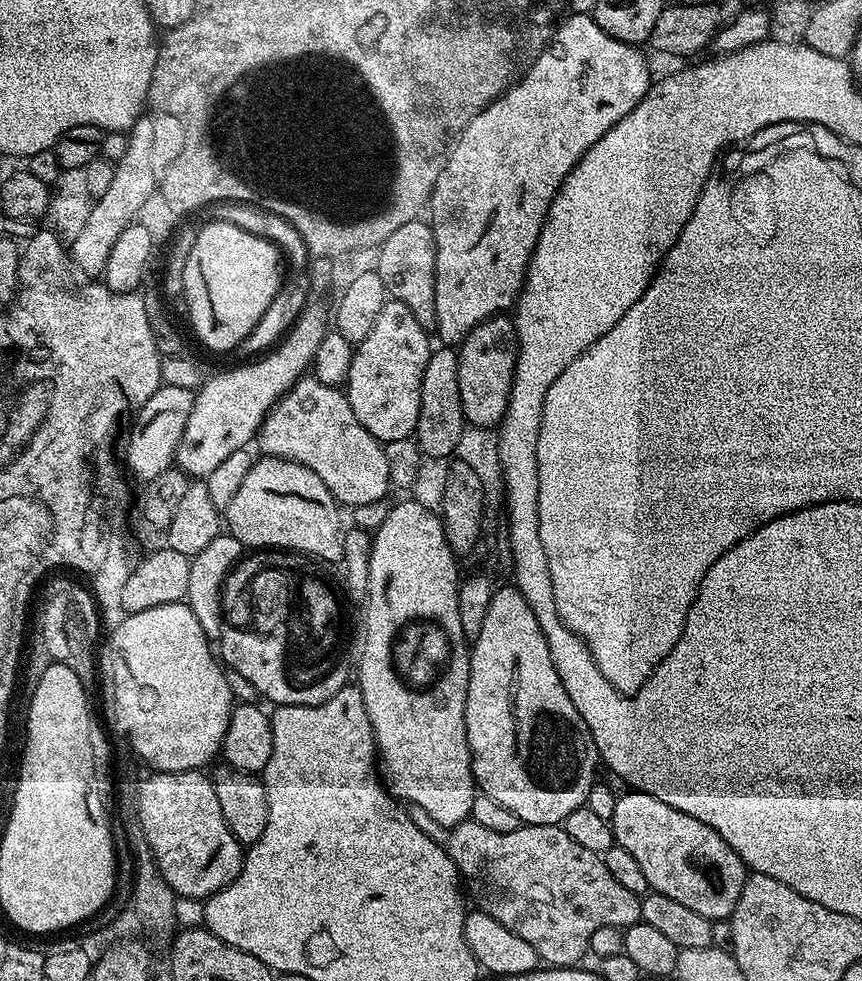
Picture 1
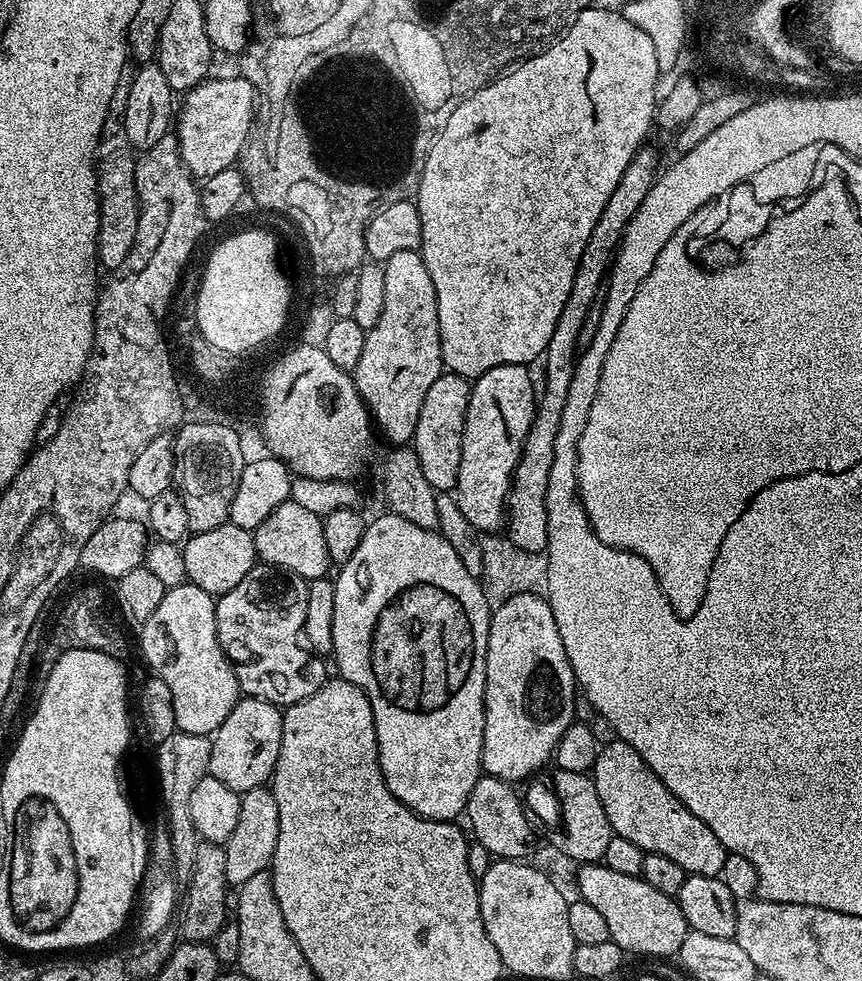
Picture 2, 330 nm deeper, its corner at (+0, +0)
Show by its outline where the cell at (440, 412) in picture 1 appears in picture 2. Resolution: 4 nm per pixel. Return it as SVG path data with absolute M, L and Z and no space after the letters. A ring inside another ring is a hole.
M445 370L440 373L438 378L434 378L434 383L430 385L430 390L426 390L422 410L418 413L418 426L412 435L410 447L412 451L418 454L418 462L422 466L422 475L425 476L426 482L430 482L430 486L440 494L451 493L456 487L458 466L462 462L462 434L464 433L464 423L466 422L466 410L470 406L471 393L472 384L469 377L459 376Z

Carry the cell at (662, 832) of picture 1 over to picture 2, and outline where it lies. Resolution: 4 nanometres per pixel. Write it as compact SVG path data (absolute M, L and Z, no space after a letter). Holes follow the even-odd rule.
M619 738L603 745L590 775L615 835L634 842L634 846L646 854L653 852L671 858L693 876L719 876L729 855L722 842L718 842L714 830L710 830L702 818L694 818L694 814L666 790L658 774L642 762L642 754L638 754L634 746Z

